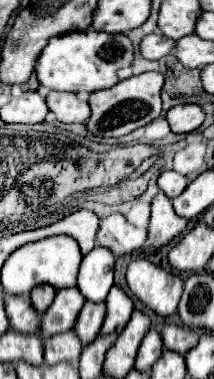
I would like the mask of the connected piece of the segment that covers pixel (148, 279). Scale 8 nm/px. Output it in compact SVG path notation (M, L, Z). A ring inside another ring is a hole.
M138 258L130 262L126 282L130 292L158 316L172 316L176 312L184 284L176 274Z

